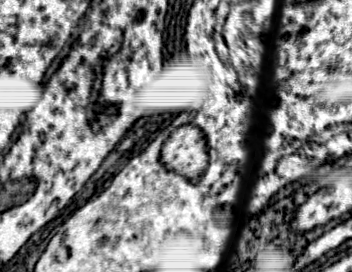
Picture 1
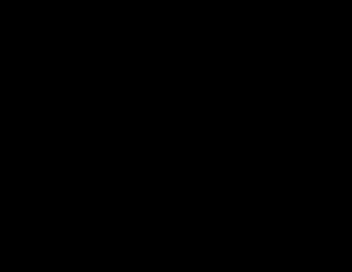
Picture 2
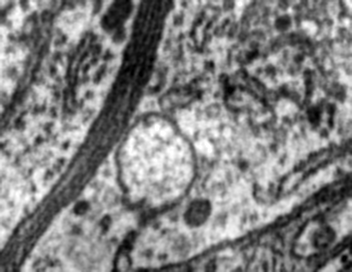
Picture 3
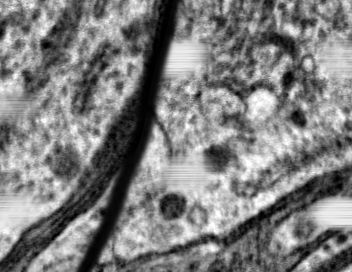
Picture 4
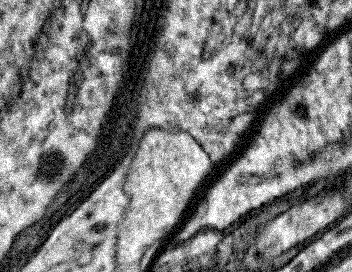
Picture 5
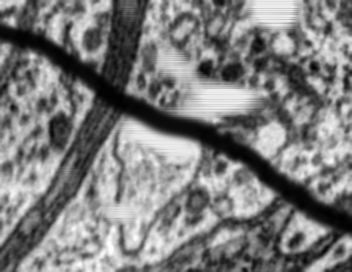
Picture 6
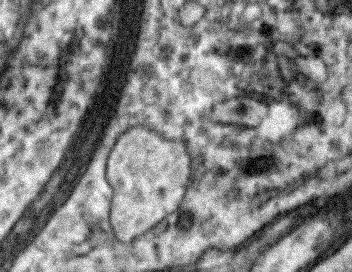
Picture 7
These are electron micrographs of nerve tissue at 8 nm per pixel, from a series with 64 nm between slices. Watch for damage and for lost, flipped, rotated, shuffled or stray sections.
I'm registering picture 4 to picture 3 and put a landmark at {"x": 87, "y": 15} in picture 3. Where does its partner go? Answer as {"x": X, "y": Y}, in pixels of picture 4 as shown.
{"x": 110, "y": 28}

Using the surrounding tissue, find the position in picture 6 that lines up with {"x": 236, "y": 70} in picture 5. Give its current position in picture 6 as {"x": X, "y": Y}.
{"x": 209, "y": 76}

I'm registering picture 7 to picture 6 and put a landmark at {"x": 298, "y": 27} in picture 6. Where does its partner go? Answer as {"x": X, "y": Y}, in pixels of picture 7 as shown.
{"x": 304, "y": 12}

